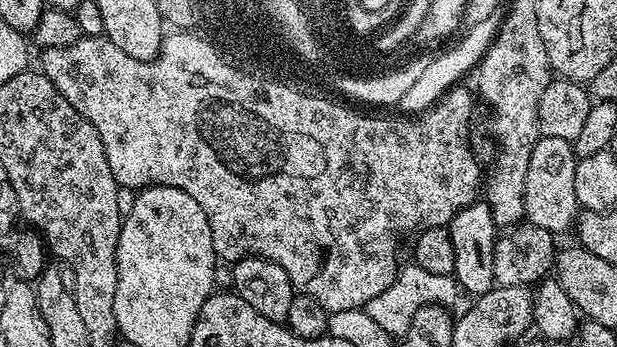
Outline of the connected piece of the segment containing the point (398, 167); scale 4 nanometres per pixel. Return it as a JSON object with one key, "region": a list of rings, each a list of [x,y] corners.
{"region":[[[104,35],[100,37],[81,36],[75,43],[67,47],[46,49],[40,54],[40,72],[95,127],[101,136],[103,151],[107,155],[107,167],[111,167],[111,175],[115,175],[118,186],[122,190],[140,191],[151,185],[166,185],[179,191],[187,191],[199,207],[203,207],[203,215],[207,215],[207,223],[211,227],[213,249],[218,258],[225,263],[236,263],[245,257],[265,257],[287,271],[294,290],[311,295],[327,312],[351,311],[364,309],[375,295],[382,294],[391,286],[399,274],[397,265],[397,244],[404,233],[416,235],[424,229],[434,229],[440,225],[448,226],[450,219],[463,207],[478,200],[483,189],[483,171],[477,167],[473,158],[473,149],[469,146],[469,124],[473,121],[474,94],[458,83],[447,90],[436,103],[419,113],[400,115],[401,117],[368,117],[365,113],[356,113],[348,104],[316,101],[313,95],[290,92],[288,87],[277,84],[262,84],[261,81],[249,80],[241,73],[234,73],[229,66],[218,61],[217,54],[201,41],[193,37],[173,37],[168,44],[161,44],[157,53],[156,65],[140,64],[126,52],[115,47]]]}

